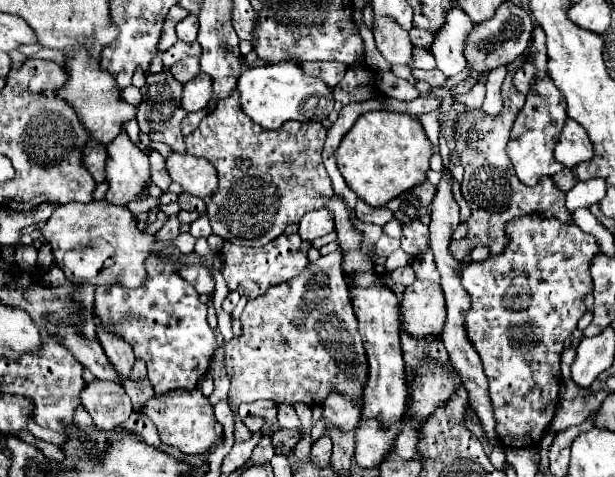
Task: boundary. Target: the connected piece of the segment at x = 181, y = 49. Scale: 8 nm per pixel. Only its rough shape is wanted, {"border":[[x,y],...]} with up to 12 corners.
{"border":[[177,41],[163,53],[163,65],[171,67],[185,57],[199,57],[199,43]]}

